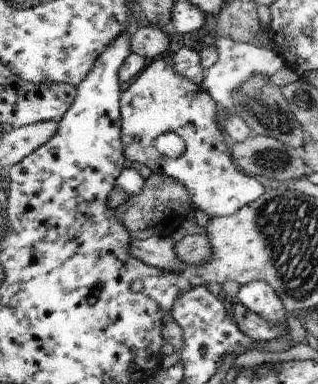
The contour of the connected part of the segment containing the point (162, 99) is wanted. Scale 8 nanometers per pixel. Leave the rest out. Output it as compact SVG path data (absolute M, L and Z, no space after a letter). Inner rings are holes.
M172 53L169 56L159 57L155 61L147 61L145 67L130 82L127 89L120 93L120 141L123 155L135 166L143 165L152 173L167 175L179 181L188 191L194 211L203 211L207 217L233 215L235 211L239 211L240 207L261 196L264 188L250 174L241 170L237 171L225 146L224 134L220 128L219 107L207 92L205 93L198 85L185 79L183 75L179 75L179 71L175 71L171 56ZM165 133L173 133L183 141L183 152L175 159L161 155L155 147L155 139Z

